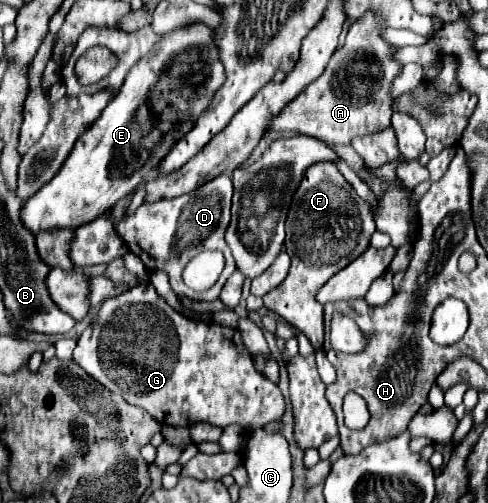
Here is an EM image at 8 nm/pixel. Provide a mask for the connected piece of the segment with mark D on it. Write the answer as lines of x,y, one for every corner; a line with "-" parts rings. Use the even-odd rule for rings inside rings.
219,175
187,195
175,199
161,199
155,203
143,203
131,215
123,215
119,221
115,221
115,217
111,215
111,221
115,231
123,237
129,251
139,255
139,259
145,263
149,271
163,269
169,273
171,289
177,297
187,297
193,301
215,301
221,293
223,283
235,271
235,259
231,255
231,249
225,243
225,229
231,217
231,195
233,195
231,177
-
207,249
217,249
225,255
225,269
209,291
197,293
187,289
181,275
187,261

